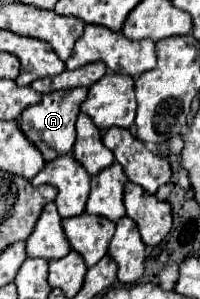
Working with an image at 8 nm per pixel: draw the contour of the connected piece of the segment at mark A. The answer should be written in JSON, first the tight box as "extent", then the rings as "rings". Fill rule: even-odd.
{"extent":[18,89,88,161],"rings":[[[68,89],[68,91],[52,91],[42,95],[42,101],[36,105],[30,105],[24,109],[24,113],[18,117],[18,125],[28,137],[28,141],[38,147],[44,161],[52,161],[60,155],[66,155],[72,151],[72,145],[76,141],[76,117],[80,113],[80,105],[86,99],[88,89]]]}

